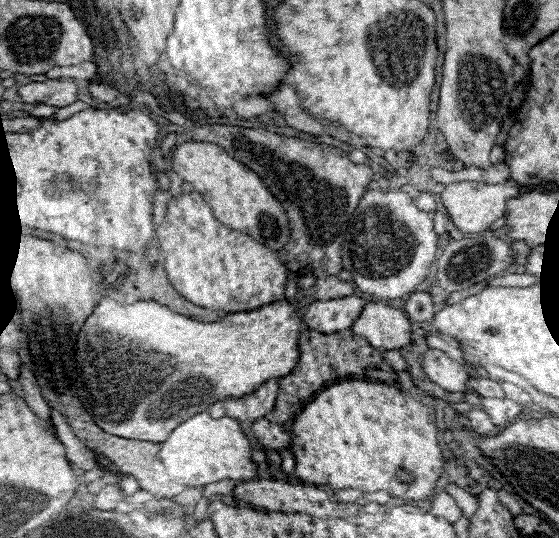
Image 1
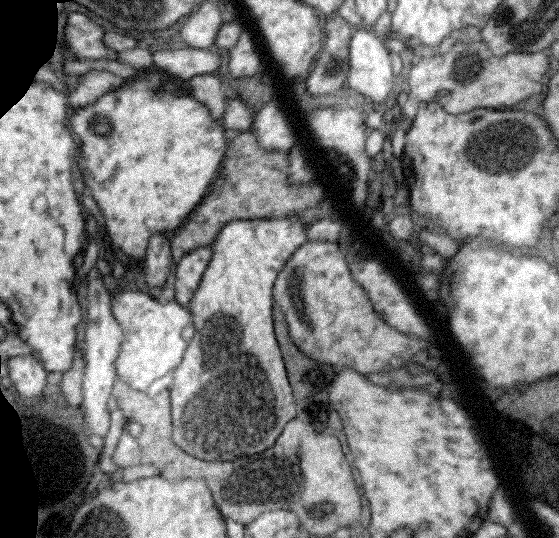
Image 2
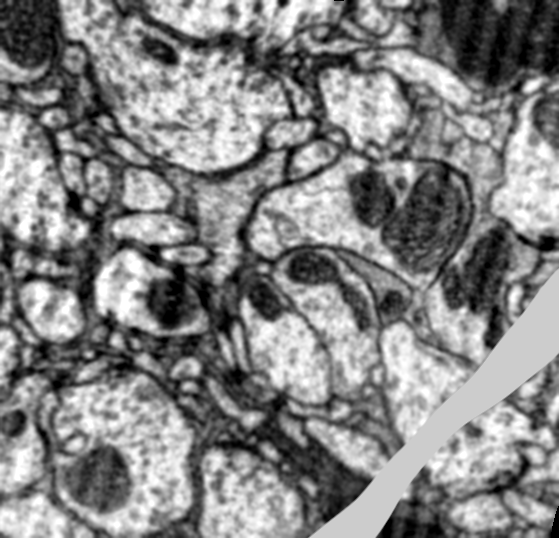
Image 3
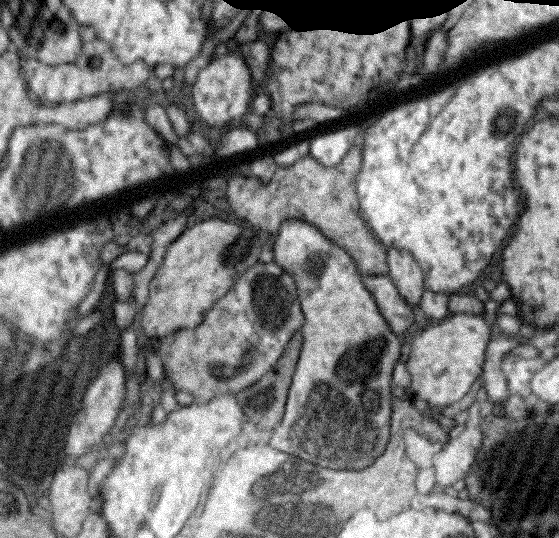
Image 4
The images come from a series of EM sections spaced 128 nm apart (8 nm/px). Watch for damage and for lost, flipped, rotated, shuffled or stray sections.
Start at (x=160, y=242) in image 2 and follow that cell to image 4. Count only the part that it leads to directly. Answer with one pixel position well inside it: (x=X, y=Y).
(x=408, y=282)

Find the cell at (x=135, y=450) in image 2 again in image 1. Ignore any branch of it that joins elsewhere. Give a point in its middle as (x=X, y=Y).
(x=108, y=495)

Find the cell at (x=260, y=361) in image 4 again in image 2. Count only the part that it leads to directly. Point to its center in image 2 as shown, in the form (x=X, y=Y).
(x=325, y=317)

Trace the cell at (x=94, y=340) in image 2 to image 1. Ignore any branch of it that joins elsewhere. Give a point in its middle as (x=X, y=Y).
(x=278, y=495)

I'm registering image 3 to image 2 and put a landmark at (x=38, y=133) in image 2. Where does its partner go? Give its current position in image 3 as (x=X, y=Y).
(x=195, y=13)

